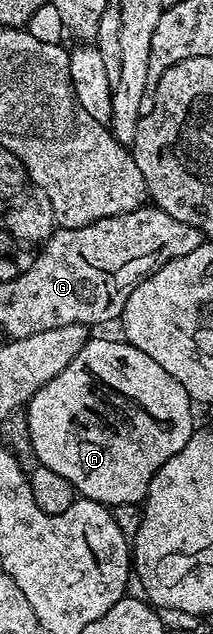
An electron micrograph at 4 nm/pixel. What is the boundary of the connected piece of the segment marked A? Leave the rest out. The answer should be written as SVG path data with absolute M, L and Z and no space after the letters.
M121 338L118 340L88 339L71 364L42 386L27 404L31 442L35 446L38 465L55 470L55 474L63 474L63 478L67 478L67 482L71 482L73 489L84 499L94 500L106 506L123 503L140 505L144 501L145 496L149 493L151 478L157 473L159 466L163 466L163 462L167 462L167 458L175 458L175 454L179 454L179 450L183 450L183 446L187 446L191 434L195 431L193 408L195 409L195 404L189 399L187 390L183 390L183 386L179 386L179 382L175 382L175 378L171 378L171 374L167 374L167 370L163 370L163 366L159 366L159 362L155 362L147 354L143 354L143 350L139 350L134 344Z

